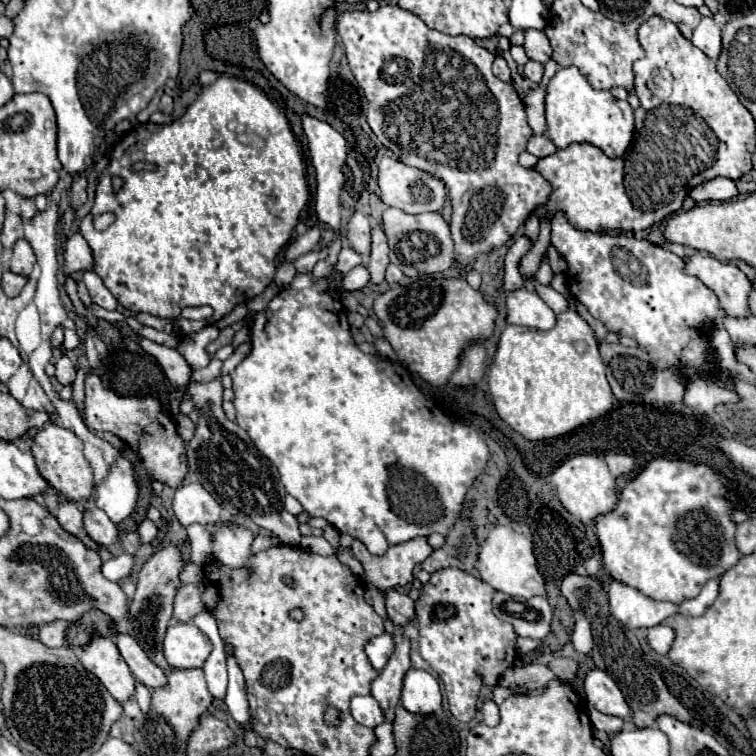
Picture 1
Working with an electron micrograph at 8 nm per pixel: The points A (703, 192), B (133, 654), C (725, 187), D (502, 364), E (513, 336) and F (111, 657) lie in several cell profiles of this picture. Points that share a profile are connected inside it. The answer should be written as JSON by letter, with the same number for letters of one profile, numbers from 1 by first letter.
{"A":1,"B":2,"C":1,"D":3,"E":3,"F":4}

